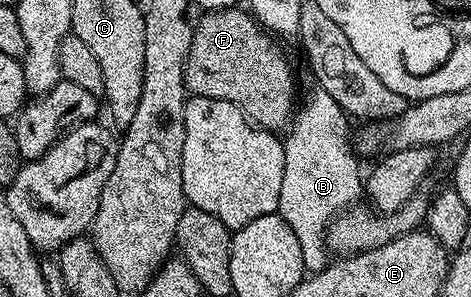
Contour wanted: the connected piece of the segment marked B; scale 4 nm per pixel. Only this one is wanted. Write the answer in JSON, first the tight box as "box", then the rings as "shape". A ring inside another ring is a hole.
{"box":[278,86,363,274],"shape":[[[314,86],[308,95],[305,105],[300,106],[294,118],[288,137],[284,138],[285,172],[281,181],[281,198],[278,200],[279,216],[281,216],[293,233],[297,235],[297,243],[301,243],[301,259],[303,268],[308,274],[319,273],[329,264],[327,243],[327,228],[343,210],[352,206],[358,196],[363,193],[363,173],[357,167],[357,159],[349,145],[348,114],[339,107],[329,93],[320,86]]]}

